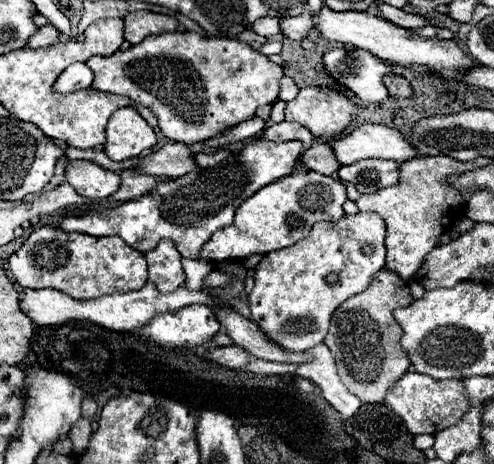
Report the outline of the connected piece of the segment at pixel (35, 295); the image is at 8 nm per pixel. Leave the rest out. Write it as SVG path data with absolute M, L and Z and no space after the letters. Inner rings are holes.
M232 262L228 268L222 268L222 270L226 270L228 274L234 276L234 284L216 290L216 296L212 296L210 292L204 292L204 290L190 292L184 286L180 286L172 294L162 294L162 292L158 292L158 288L154 284L148 284L148 282L140 290L126 292L126 294L102 296L102 298L96 298L96 300L74 300L74 298L68 298L64 292L58 292L58 290L24 290L22 296L20 296L20 310L34 324L40 324L40 326L58 326L58 324L64 324L68 320L90 320L90 322L104 326L108 330L130 332L130 330L138 330L144 324L148 324L148 320L152 320L152 316L156 316L156 314L174 312L178 308L184 308L188 304L198 304L198 302L206 304L210 308L218 308L220 304L230 304L232 298L242 296L244 294L246 268L240 262Z

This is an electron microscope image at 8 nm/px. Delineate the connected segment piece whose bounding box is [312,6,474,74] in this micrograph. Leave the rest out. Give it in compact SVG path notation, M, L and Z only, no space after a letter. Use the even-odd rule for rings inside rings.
M322 6L318 14L314 16L314 26L320 30L322 38L332 40L332 42L342 42L342 44L352 44L356 48L364 48L372 52L374 56L392 62L392 64L402 64L402 66L424 66L430 68L432 72L460 72L464 68L472 68L474 62L460 50L460 46L454 40L428 40L428 38L418 38L410 30L404 30L400 26L390 24L388 20L370 14L370 12L334 12L328 6Z

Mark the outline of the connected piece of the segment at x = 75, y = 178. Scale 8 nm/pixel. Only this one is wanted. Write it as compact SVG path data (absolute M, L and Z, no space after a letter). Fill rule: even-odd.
M72 160L66 168L66 180L86 198L106 198L120 186L120 176L116 172L86 160Z

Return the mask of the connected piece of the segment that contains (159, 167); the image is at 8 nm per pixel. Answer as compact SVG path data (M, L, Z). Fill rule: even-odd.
M168 142L158 152L146 154L138 166L142 172L166 178L180 178L196 168L198 164L194 160L194 152L180 142Z

